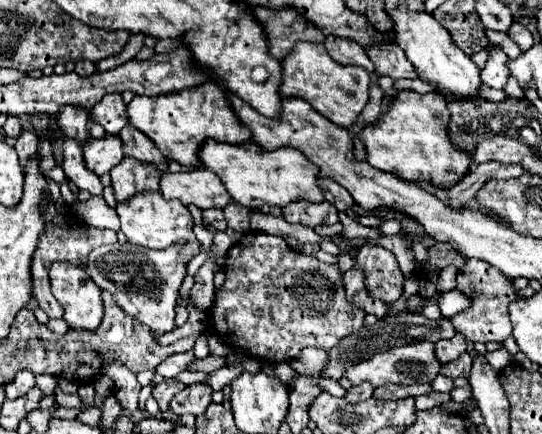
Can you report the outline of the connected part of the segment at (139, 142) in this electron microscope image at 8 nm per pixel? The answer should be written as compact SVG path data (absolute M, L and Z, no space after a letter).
M125 125L119 135L123 139L125 155L135 157L143 163L153 163L157 169L161 169L161 173L167 171L165 157L159 153L159 149L155 149L155 143L145 133L139 133L139 129L135 129L133 125Z

